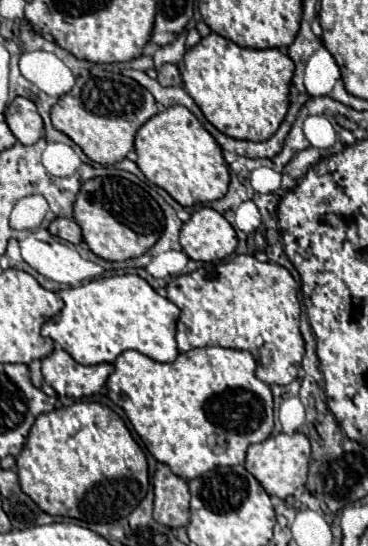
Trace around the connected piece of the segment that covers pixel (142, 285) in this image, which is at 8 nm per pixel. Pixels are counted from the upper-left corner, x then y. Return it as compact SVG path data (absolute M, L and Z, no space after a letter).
M139 275L99 277L85 285L63 289L63 291L59 291L59 297L65 301L65 307L43 325L41 333L43 333L43 337L51 337L57 345L61 345L77 363L81 363L81 365L113 363L127 349L135 349L159 363L171 363L177 359L179 351L177 351L177 343L175 343L175 325L177 325L181 311L175 303L161 297Z

